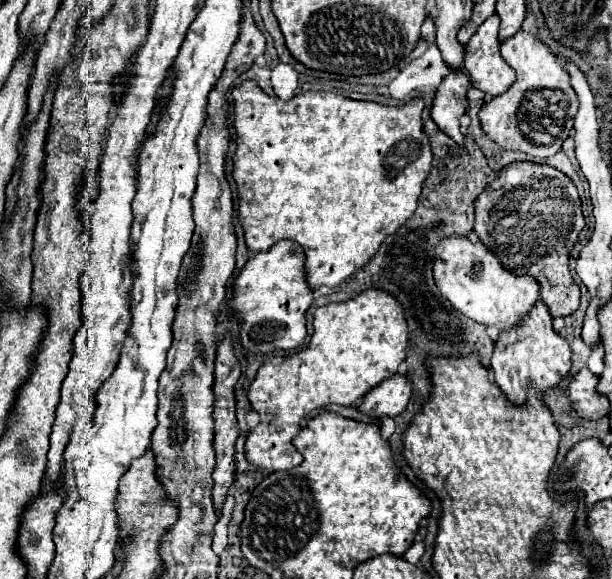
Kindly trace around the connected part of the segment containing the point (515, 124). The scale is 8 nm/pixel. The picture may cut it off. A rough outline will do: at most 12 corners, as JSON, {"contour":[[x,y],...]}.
{"contour":[[532,33],[502,41],[516,71],[482,129],[502,149],[554,155],[578,97]]}

